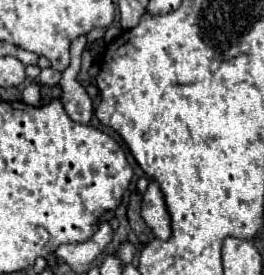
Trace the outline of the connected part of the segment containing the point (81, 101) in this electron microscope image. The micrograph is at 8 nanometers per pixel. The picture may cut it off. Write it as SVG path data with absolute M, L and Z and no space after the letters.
M79 36L71 42L71 64L61 74L61 82L59 82L63 108L65 108L67 116L79 124L89 124L89 120L93 116L91 98L87 96L85 88L77 82L77 74L81 68L81 54L85 50L85 44L87 44L85 36Z

